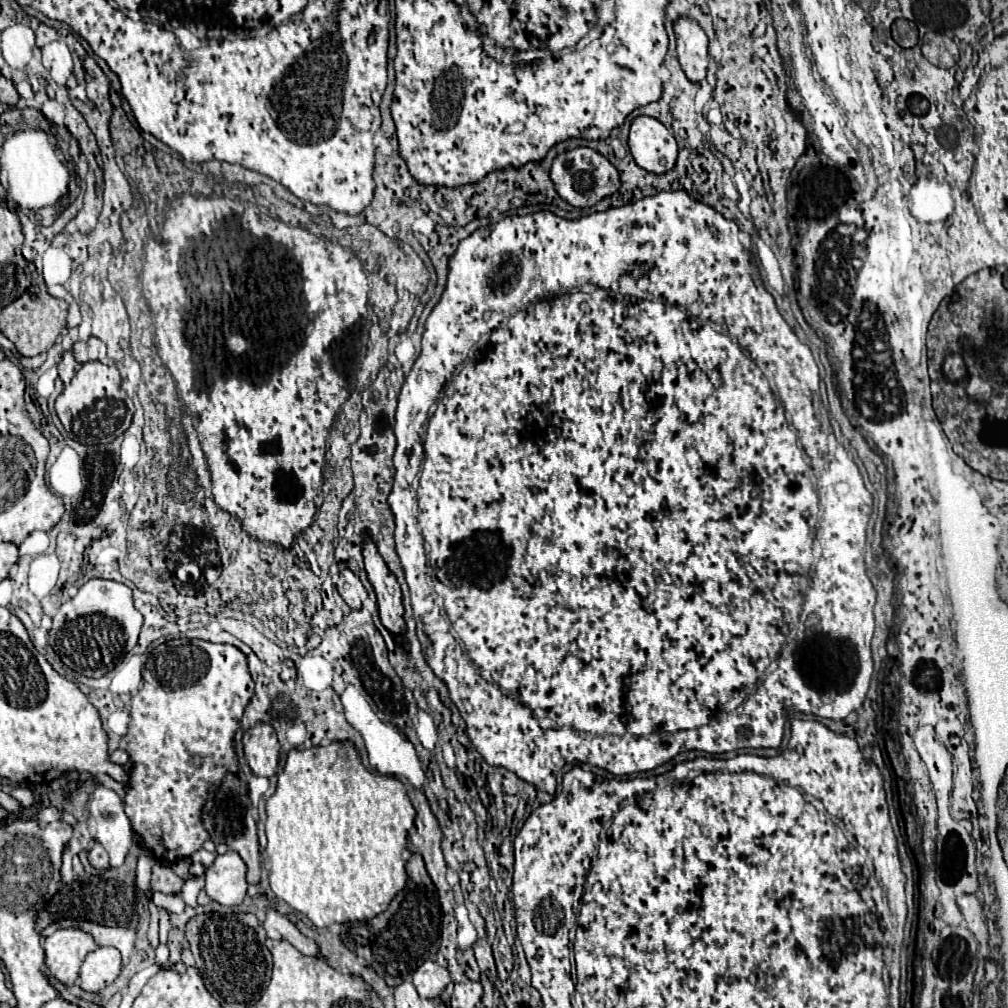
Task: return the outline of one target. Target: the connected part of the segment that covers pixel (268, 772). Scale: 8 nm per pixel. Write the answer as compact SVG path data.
M259 723L243 733L243 751L247 765L255 775L271 777L279 765L279 743L273 725Z

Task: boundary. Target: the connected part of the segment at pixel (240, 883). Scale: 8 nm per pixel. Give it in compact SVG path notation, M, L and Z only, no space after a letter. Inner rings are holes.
M227 851L225 855L217 855L213 867L207 869L205 875L205 891L219 905L233 907L241 905L247 895L245 881L245 865L237 853Z

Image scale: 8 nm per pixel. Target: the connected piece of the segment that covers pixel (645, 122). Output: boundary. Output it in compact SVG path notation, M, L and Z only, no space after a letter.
M651 117L633 119L629 149L635 163L655 175L669 173L677 163L679 151L673 133Z

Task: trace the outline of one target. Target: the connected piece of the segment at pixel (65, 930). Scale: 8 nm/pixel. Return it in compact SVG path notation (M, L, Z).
M61 927L45 939L43 949L49 971L65 987L71 987L79 977L79 969L85 955L95 951L97 943L87 931L75 927Z

